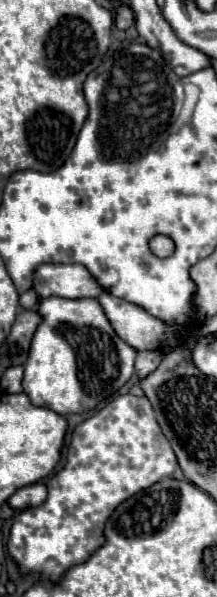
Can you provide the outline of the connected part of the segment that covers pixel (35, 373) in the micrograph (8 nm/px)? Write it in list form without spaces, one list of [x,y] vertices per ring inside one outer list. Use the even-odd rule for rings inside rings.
[[[48,297],[48,299],[40,301],[38,311],[42,315],[42,323],[34,333],[34,339],[30,345],[30,355],[24,365],[24,379],[22,379],[22,389],[34,405],[48,407],[60,415],[82,413],[82,411],[94,409],[98,403],[104,403],[106,399],[110,399],[132,377],[136,351],[116,335],[108,317],[102,311],[102,305],[98,303],[98,299]]]

